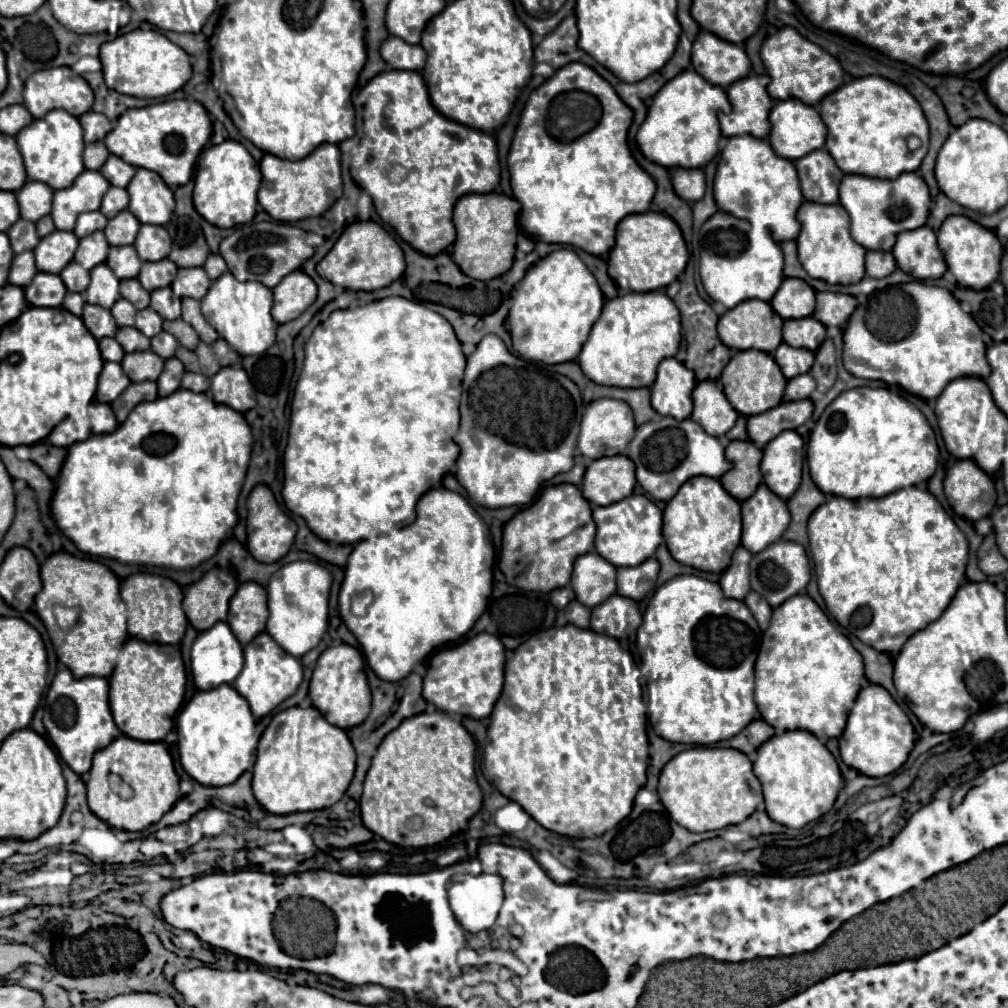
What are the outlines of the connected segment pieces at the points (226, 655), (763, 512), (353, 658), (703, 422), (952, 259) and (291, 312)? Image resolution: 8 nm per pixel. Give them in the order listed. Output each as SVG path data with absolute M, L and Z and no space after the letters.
M219 621L211 629L201 631L197 635L191 649L191 673L199 689L213 689L223 683L233 683L233 679L237 679L237 675L241 673L241 667L243 667L243 647L233 635L233 631L229 631L227 623Z
M765 483L741 503L743 513L743 537L741 545L749 551L763 551L769 543L781 539L789 527L789 509L787 503L777 497Z
M347 643L325 649L317 659L309 685L309 697L313 701L313 707L317 707L329 723L341 729L351 729L357 723L363 723L371 711L371 691L363 667L363 655Z
M699 381L693 389L693 415L691 419L697 421L705 433L713 437L723 437L739 417L739 413L731 407L721 391L717 381Z
M949 215L939 227L937 239L949 271L961 285L971 289L985 289L999 277L999 261L1003 247L993 231L981 227L979 223L975 223L965 215Z
M301 269L289 273L275 289L273 303L273 319L277 323L287 323L297 319L317 297L315 281Z

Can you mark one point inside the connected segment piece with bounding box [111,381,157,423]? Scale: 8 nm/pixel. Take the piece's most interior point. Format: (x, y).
(136, 392)

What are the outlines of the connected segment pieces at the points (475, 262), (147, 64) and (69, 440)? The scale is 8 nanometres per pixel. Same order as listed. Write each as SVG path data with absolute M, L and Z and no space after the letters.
M469 193L457 199L453 213L453 225L457 229L457 239L453 243L453 261L461 267L461 271L465 271L465 275L489 281L509 271L519 233L519 211L521 203L503 193Z
M135 29L131 33L119 35L113 41L101 45L101 63L103 63L103 77L107 87L121 91L133 97L165 97L181 89L191 77L191 59L189 55L175 43L171 43L165 35L155 29L143 31Z
M61 421L49 435L49 441L55 445L55 447L69 447L73 445L75 441L79 441L79 425L71 423L65 427L65 421Z

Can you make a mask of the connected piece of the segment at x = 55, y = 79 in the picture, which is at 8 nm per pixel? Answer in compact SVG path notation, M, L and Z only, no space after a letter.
M51 67L51 69L35 71L25 81L25 93L23 95L25 95L25 107L29 109L29 113L35 119L45 117L51 109L65 109L71 115L79 117L85 111L89 111L93 105L93 89L89 87L89 83L81 75L75 75L71 71L71 67Z

